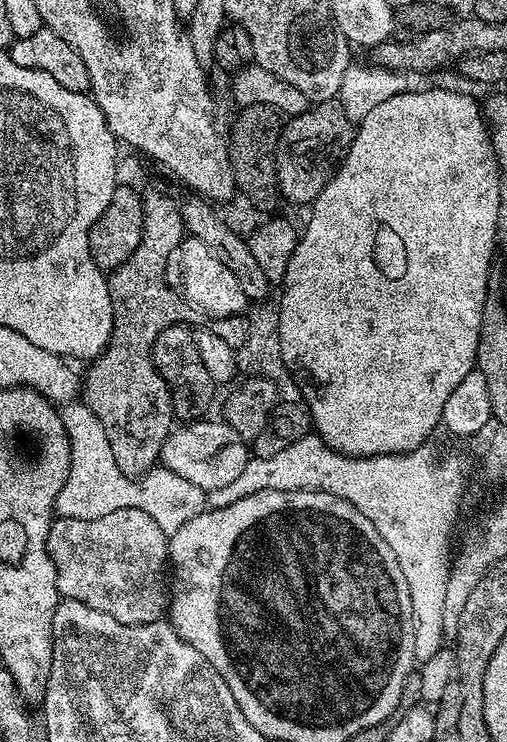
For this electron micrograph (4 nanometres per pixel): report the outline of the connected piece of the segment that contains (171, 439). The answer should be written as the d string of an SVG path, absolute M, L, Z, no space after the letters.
M208 419L185 423L180 426L184 428L172 431L166 442L162 442L159 459L163 468L178 474L178 478L186 478L186 482L194 482L205 494L218 490L218 486L226 486L226 482L234 482L250 458L249 445L239 436L238 430L223 419Z

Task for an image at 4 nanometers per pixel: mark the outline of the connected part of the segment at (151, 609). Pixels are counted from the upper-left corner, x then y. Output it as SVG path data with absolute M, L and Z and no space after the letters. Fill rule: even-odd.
M123 508L122 510L114 510L114 514L102 514L102 518L94 518L93 520L83 520L82 518L53 519L50 530L48 531L48 553L54 562L56 581L58 582L58 590L60 591L61 597L65 600L82 602L94 610L102 610L102 614L110 614L110 618L114 618L123 624L149 624L155 620L165 619L166 580L164 584L164 567L167 569L170 564L168 559L169 539L169 533L164 532L162 530L162 526L158 526L158 522L154 522L154 518L150 518L150 514L146 514L137 508Z

